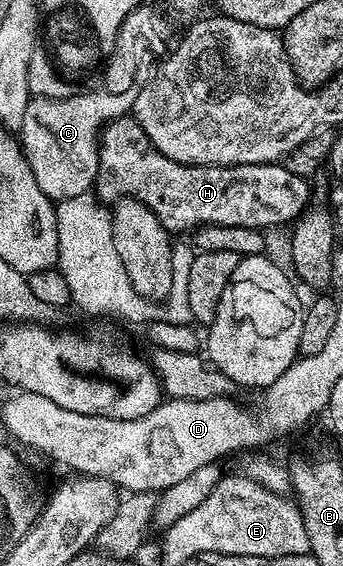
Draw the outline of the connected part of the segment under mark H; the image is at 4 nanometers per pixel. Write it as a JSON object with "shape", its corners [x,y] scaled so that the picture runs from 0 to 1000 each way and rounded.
{"shape":[[[391,205],[344,207],[338,214],[324,214],[300,224],[297,235],[289,239],[289,300],[277,311],[271,341],[289,355],[300,359],[332,359],[350,348],[385,348],[411,359],[423,359],[423,366],[434,366],[434,373],[446,373],[446,380],[458,380],[458,387],[484,401],[490,412],[519,415],[548,405],[566,408],[586,398],[653,398],[656,401],[726,401],[729,405],[752,405],[778,408],[787,398],[834,398],[845,399],[851,392],[889,369],[898,367],[901,357],[910,353],[910,329],[901,325],[898,314],[854,309],[854,302],[843,302],[834,290],[805,288],[799,292],[531,292],[504,281],[493,281],[481,274],[469,274],[469,267],[458,267],[458,260],[446,260],[446,253],[434,246],[434,239],[423,239],[423,231],[411,231],[411,224],[394,216]]]}

